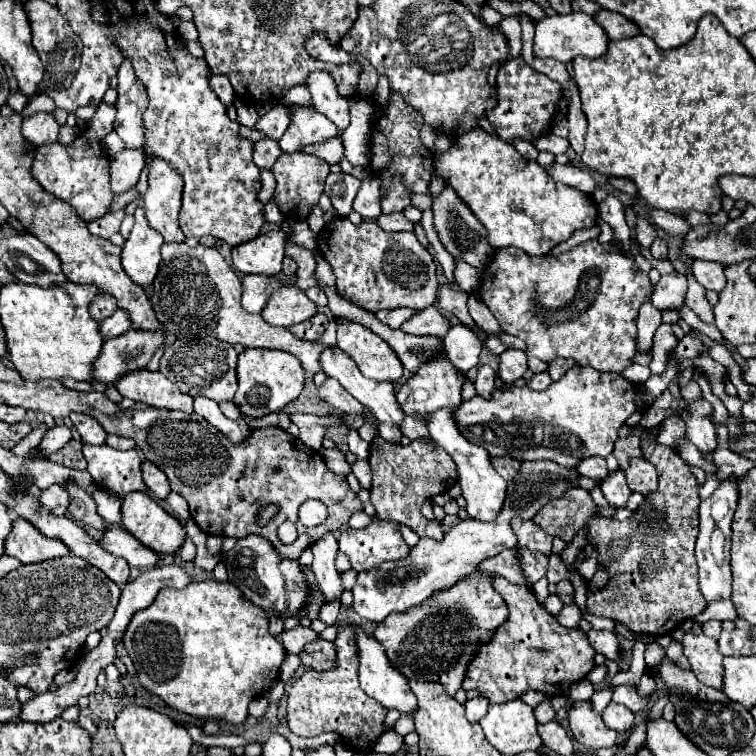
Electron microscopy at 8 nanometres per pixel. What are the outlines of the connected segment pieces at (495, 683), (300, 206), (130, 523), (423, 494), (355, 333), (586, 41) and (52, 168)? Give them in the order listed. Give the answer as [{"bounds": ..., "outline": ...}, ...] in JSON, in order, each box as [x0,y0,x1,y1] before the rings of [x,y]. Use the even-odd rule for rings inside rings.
[{"bounds":[462,574,594,704],"outline":[[[490,574],[494,590],[504,598],[510,616],[492,634],[488,642],[476,648],[472,662],[466,668],[462,690],[478,690],[492,704],[502,704],[520,698],[528,690],[538,690],[548,696],[562,696],[568,688],[586,678],[594,668],[594,648],[580,628],[564,628],[536,600],[528,586],[510,584],[506,578]]]},{"bounds":[272,152,330,220],"outline":[[[300,152],[300,154],[282,154],[278,158],[278,162],[276,162],[276,166],[272,168],[272,174],[274,174],[276,182],[278,182],[276,192],[274,192],[274,200],[280,206],[282,214],[286,218],[292,218],[292,220],[308,218],[312,204],[316,204],[319,201],[324,191],[326,176],[329,173],[330,166],[324,160],[316,158],[316,156],[310,156],[306,152]]]},{"bounds":[122,492,186,554],"outline":[[[146,492],[124,496],[122,526],[158,554],[176,554],[186,538],[186,528],[178,518],[160,508]]]},{"bounds":[370,436,456,540],"outline":[[[376,436],[370,444],[370,468],[372,468],[372,488],[370,488],[370,502],[376,508],[376,516],[384,520],[396,520],[410,530],[414,530],[420,538],[434,538],[442,540],[444,530],[438,520],[428,520],[420,514],[420,506],[424,498],[448,492],[456,480],[456,464],[452,458],[438,448],[434,442],[414,440],[408,446],[390,444]]]},{"bounds":[336,320,404,382],"outline":[[[340,320],[336,346],[346,352],[370,380],[398,382],[404,376],[404,366],[388,342],[362,324]]]},{"bounds":[534,12,610,62],"outline":[[[584,12],[570,14],[554,14],[536,22],[536,38],[534,38],[534,54],[540,58],[558,58],[560,62],[570,62],[576,56],[600,58],[608,52],[610,38],[602,26],[598,26],[596,18]]]},{"bounds":[32,102,116,222],"outline":[[[102,102],[88,122],[84,134],[76,136],[72,144],[64,146],[54,142],[36,148],[32,176],[48,194],[68,202],[76,210],[76,214],[86,222],[102,218],[108,212],[108,206],[114,198],[110,190],[110,158],[102,148],[102,141],[114,129],[115,114],[116,110],[112,104]]]}]

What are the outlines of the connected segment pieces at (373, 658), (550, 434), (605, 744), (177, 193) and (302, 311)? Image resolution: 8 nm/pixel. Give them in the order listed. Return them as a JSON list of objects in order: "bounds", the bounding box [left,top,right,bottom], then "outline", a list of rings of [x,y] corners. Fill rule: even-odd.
[{"bounds":[358,628,418,716],"outline":[[[358,628],[358,656],[360,656],[360,686],[364,688],[364,692],[368,696],[372,696],[376,702],[380,702],[386,710],[398,710],[400,714],[408,714],[414,716],[414,712],[418,710],[418,700],[410,690],[410,684],[404,676],[400,676],[398,670],[394,670],[384,654],[384,646],[380,642],[376,642],[372,636],[368,636],[362,628]]]},{"bounds":[458,366,644,466],"outline":[[[572,366],[558,382],[552,382],[546,390],[534,392],[528,386],[508,386],[506,390],[494,390],[492,398],[486,400],[482,396],[474,396],[464,402],[458,410],[458,426],[460,432],[474,444],[488,450],[492,458],[510,456],[516,460],[556,460],[560,466],[578,466],[584,458],[602,456],[606,458],[614,450],[614,442],[618,438],[618,430],[624,422],[640,410],[644,388],[636,388],[630,380],[626,380],[618,372],[598,372],[592,366]]]},{"bounds":[568,702,618,750],"outline":[[[574,702],[574,708],[568,712],[568,716],[572,734],[584,748],[598,750],[616,746],[618,732],[604,726],[600,714],[592,710],[590,702]]]},{"bounds":[144,158,186,242],"outline":[[[156,158],[148,170],[148,192],[144,196],[144,208],[150,226],[158,230],[166,242],[186,240],[178,226],[182,190],[182,174],[178,174],[170,162]]]},{"bounds":[262,286,318,328],"outline":[[[284,286],[280,294],[272,294],[268,306],[262,310],[262,316],[270,326],[290,328],[298,322],[310,320],[316,312],[318,306],[302,290]]]}]

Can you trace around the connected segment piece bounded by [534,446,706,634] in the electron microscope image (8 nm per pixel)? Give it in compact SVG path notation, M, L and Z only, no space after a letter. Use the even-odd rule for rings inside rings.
M648 446L644 454L648 454L648 462L652 462L658 470L660 492L652 494L652 500L646 498L644 506L632 518L610 520L600 514L588 490L572 488L568 490L568 494L564 494L564 498L556 502L548 502L536 514L534 522L542 526L544 531L551 536L560 536L568 544L580 530L586 530L588 542L598 550L598 562L600 566L606 568L610 580L604 588L598 588L598 590L588 588L588 600L586 600L588 614L622 622L634 634L672 634L684 620L698 616L706 608L706 602L704 598L700 598L700 590L696 582L698 568L696 568L696 556L694 556L694 544L696 544L696 534L698 534L696 510L700 506L698 480L688 470L686 462L678 454L672 454L672 450L664 450L664 446Z

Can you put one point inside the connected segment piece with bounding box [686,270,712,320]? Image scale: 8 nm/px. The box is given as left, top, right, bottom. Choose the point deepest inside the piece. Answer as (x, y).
(695, 300)

